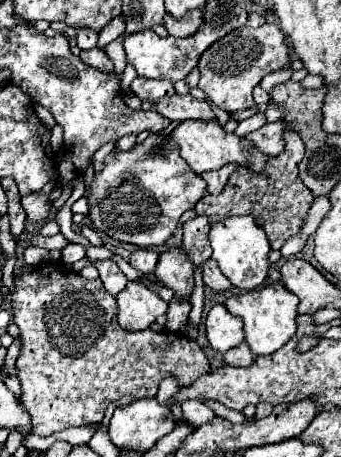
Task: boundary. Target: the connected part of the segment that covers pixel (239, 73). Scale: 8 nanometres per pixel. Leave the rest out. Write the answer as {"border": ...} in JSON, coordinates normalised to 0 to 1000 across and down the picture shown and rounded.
{"border":[[[765,55],[754,63],[707,59],[695,68],[677,68],[672,77],[648,81],[601,120],[589,120],[578,151],[589,160],[584,195],[648,239],[666,247],[689,247],[707,239],[730,239],[748,230],[736,199],[760,177],[795,160],[824,151],[848,133],[848,103],[836,90],[836,77],[806,55]]]}

